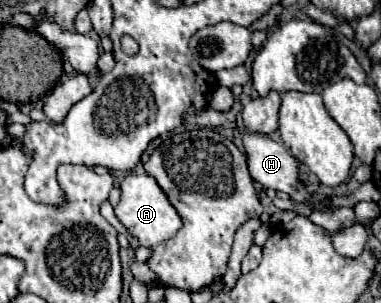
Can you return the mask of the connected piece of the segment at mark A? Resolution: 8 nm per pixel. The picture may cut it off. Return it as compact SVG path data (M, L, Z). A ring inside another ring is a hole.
M145 172L129 174L121 180L121 200L115 206L115 214L127 226L129 234L139 238L141 246L149 246L149 248L169 240L183 226L181 216L177 214L175 206L169 202L163 188L157 184L157 180L153 176L149 176Z

